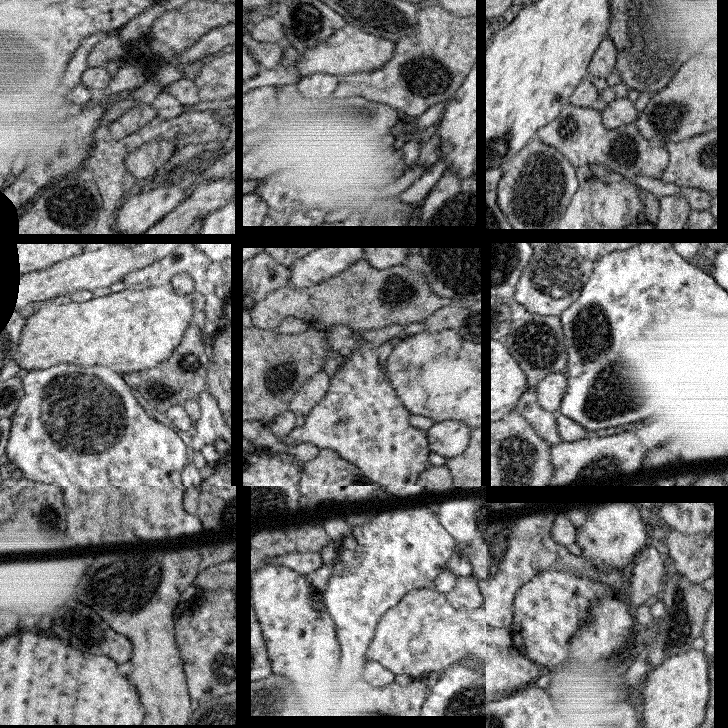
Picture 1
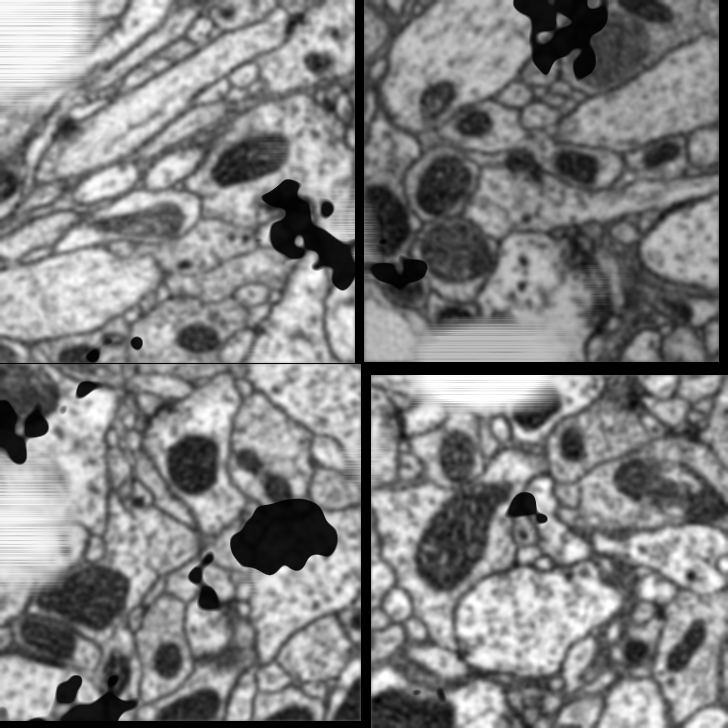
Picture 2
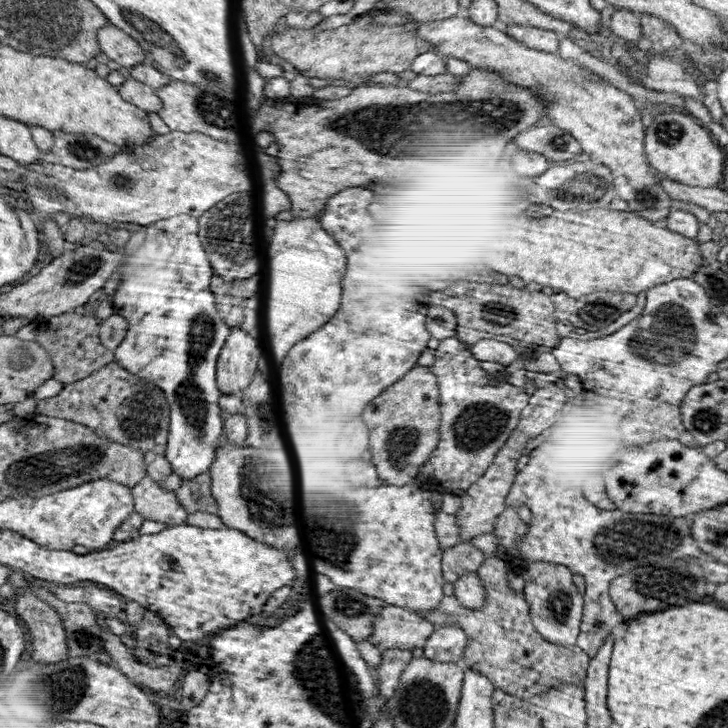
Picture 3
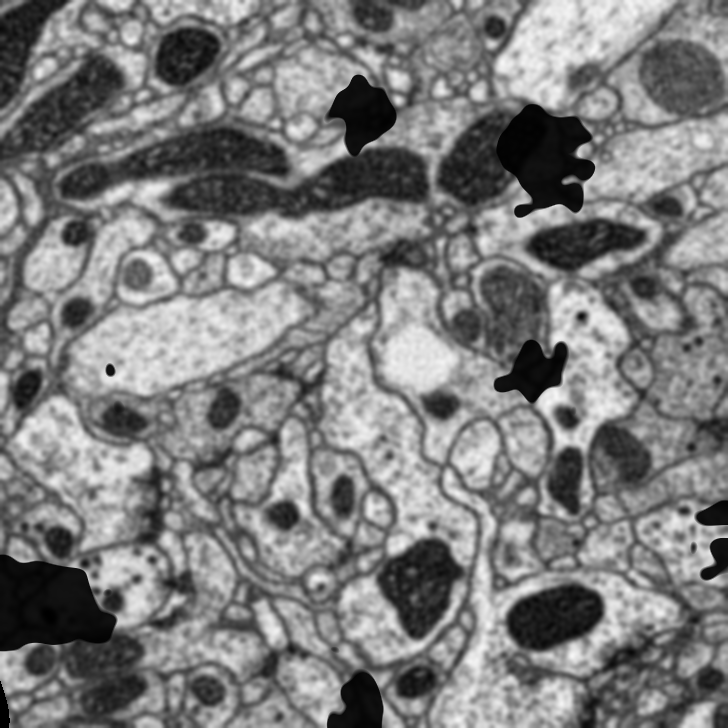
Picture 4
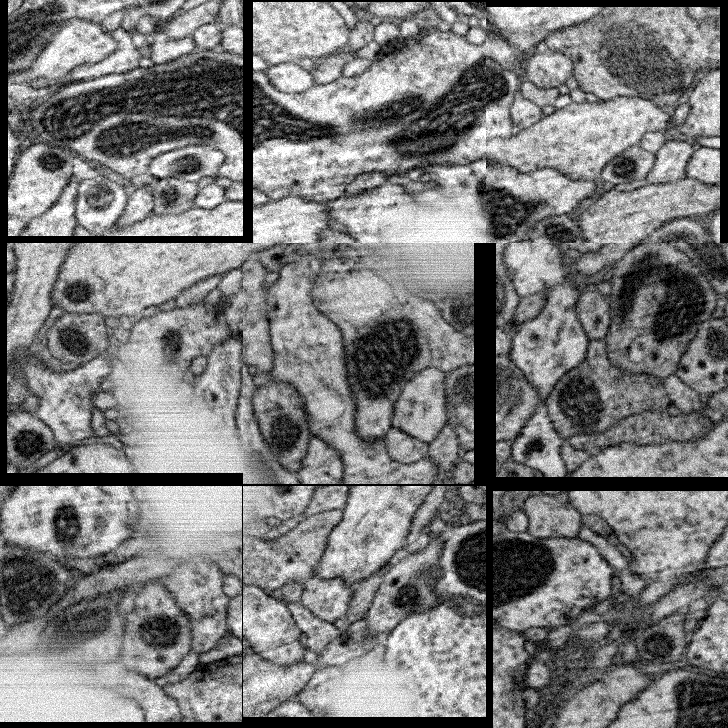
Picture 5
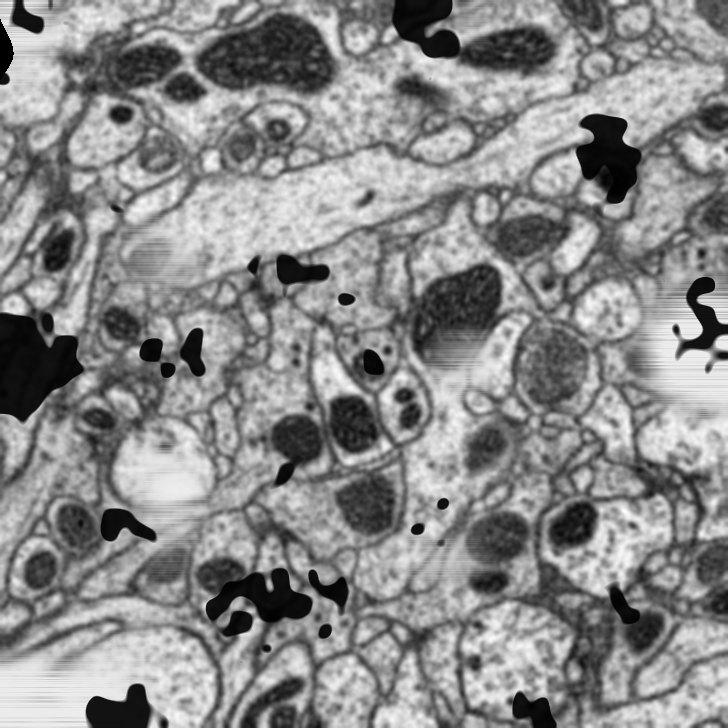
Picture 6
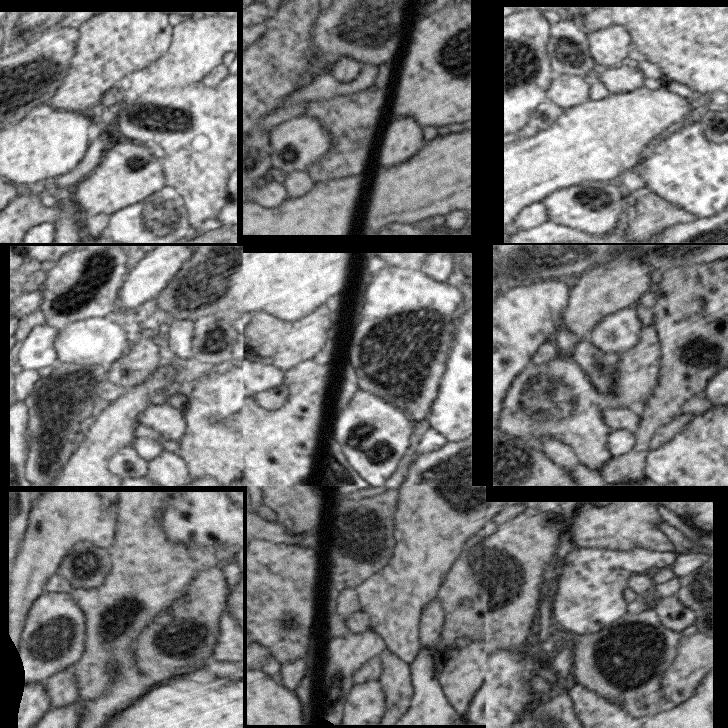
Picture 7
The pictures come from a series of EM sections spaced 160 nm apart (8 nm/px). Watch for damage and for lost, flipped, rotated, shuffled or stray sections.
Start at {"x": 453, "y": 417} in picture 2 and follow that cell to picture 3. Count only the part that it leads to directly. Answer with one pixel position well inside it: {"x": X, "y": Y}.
{"x": 264, "y": 413}

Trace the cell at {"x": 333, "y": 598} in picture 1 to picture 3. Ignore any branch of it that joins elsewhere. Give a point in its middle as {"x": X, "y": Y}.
{"x": 377, "y": 540}

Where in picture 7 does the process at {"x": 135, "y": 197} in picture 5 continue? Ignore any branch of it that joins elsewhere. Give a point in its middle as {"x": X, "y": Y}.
{"x": 148, "y": 278}

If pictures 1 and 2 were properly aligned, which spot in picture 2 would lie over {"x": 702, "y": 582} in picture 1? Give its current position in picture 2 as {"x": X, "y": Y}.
{"x": 647, "y": 607}

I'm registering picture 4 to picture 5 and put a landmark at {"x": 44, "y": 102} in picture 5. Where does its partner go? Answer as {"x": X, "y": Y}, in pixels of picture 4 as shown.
{"x": 77, "y": 165}

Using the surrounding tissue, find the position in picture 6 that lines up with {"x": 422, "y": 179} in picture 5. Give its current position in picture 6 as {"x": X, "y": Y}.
{"x": 477, "y": 139}

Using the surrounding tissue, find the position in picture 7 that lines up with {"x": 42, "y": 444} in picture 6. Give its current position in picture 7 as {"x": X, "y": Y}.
{"x": 58, "y": 500}

